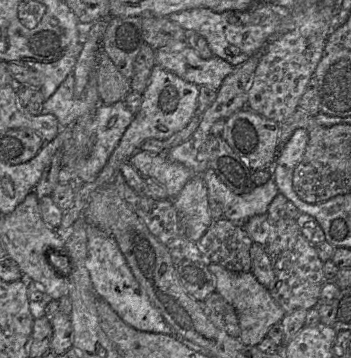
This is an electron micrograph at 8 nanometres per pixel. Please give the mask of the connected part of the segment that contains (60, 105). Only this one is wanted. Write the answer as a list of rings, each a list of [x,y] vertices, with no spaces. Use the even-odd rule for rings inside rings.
[[[69,74],[56,91],[43,103],[42,113],[56,116],[61,128],[71,127],[82,115],[88,112],[88,105],[83,96],[74,95],[75,79]]]

